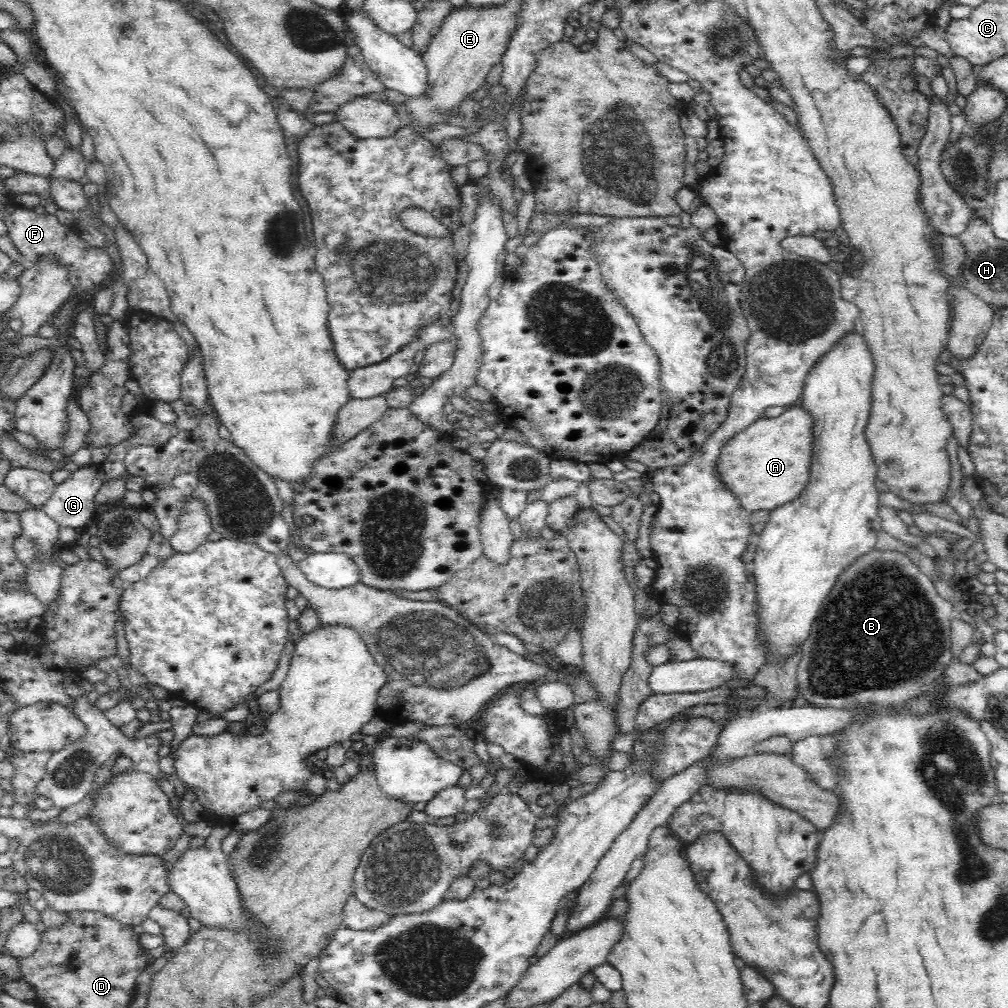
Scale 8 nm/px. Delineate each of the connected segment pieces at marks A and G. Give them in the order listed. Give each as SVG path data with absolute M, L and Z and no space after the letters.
M800 405L772 418L758 418L719 451L716 472L747 512L770 510L794 500L809 482L814 438L813 418Z
M101 464L88 465L72 472L66 481L57 484L52 496L42 504L43 511L59 526L68 526L78 531L86 529L96 516L95 496L108 480Z

